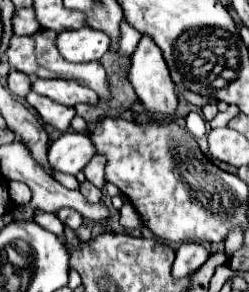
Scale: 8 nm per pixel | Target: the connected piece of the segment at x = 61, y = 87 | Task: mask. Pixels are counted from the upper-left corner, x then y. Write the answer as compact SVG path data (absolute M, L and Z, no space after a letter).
M35 79L31 89L61 105L75 105L75 103L95 105L99 101L99 95L93 89L65 79Z

